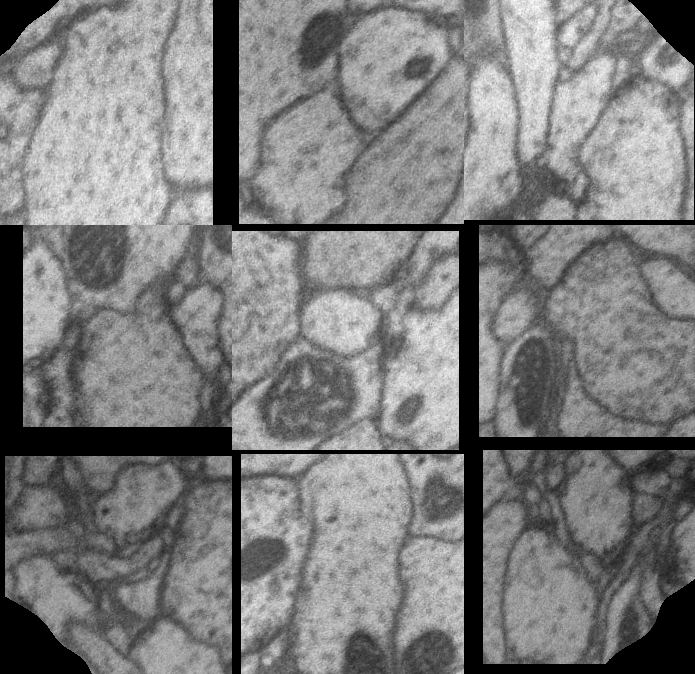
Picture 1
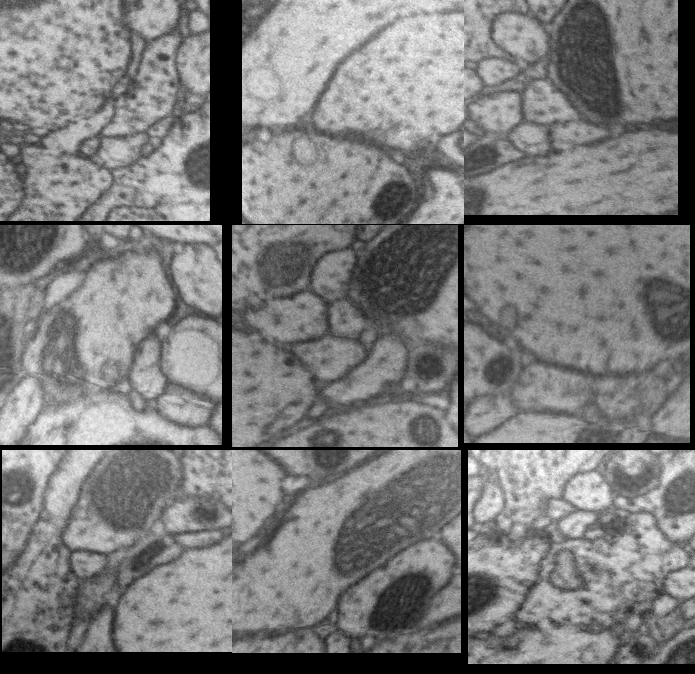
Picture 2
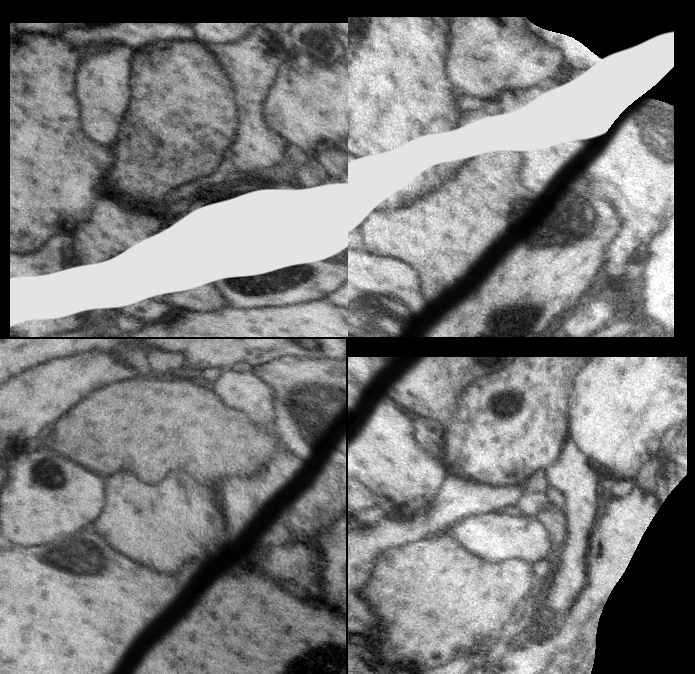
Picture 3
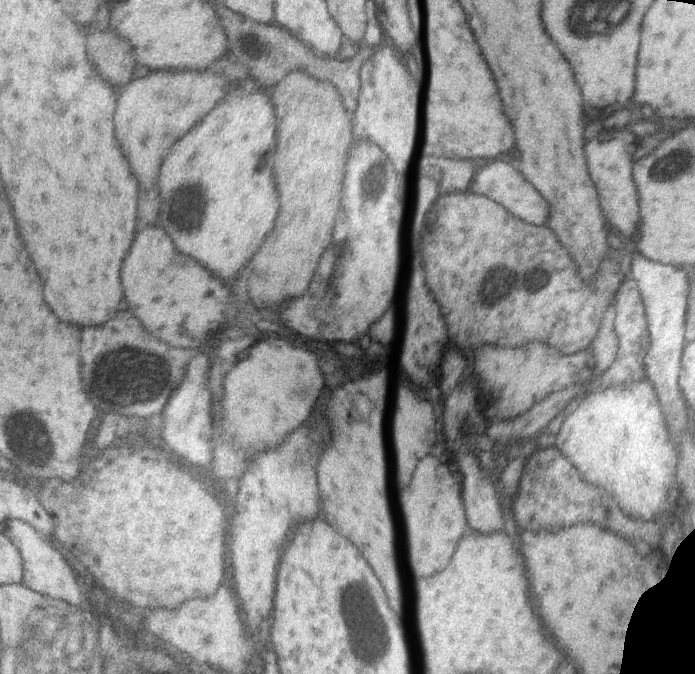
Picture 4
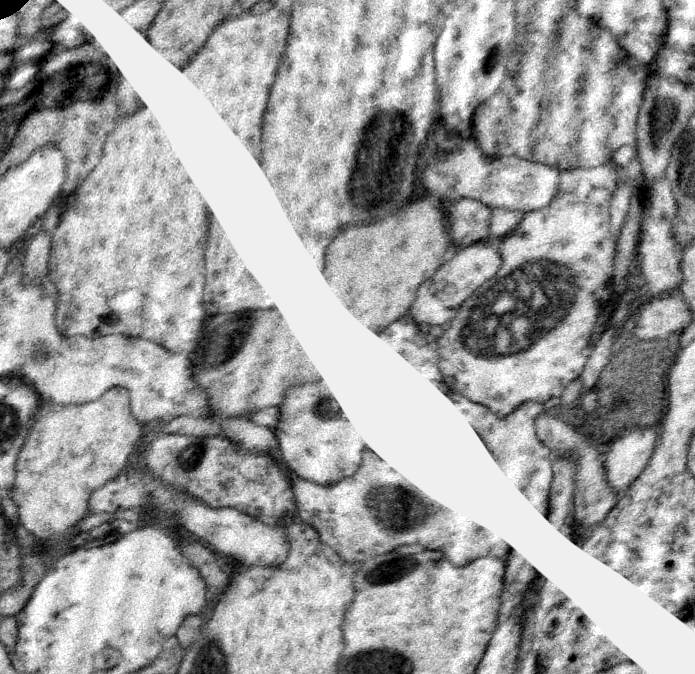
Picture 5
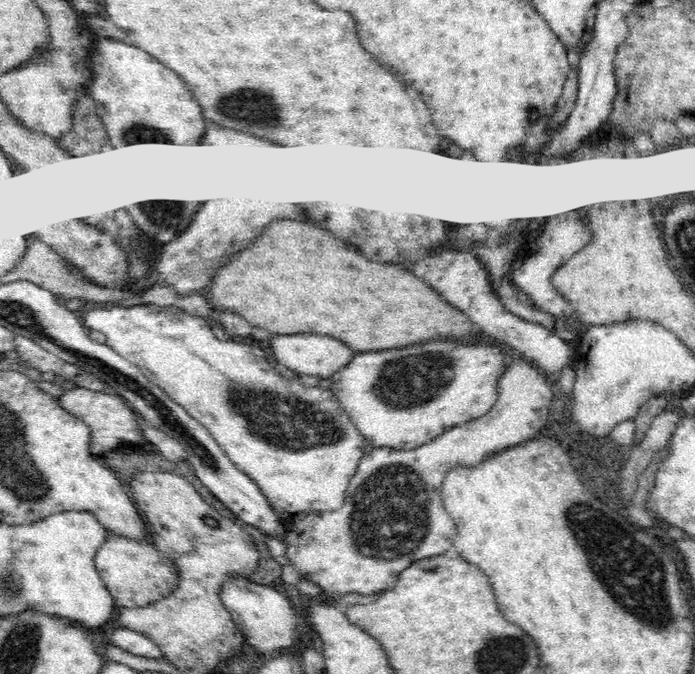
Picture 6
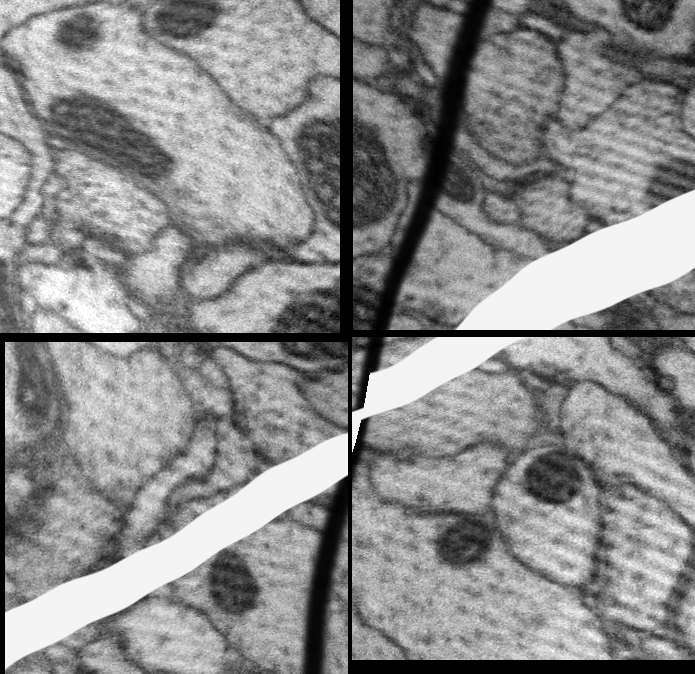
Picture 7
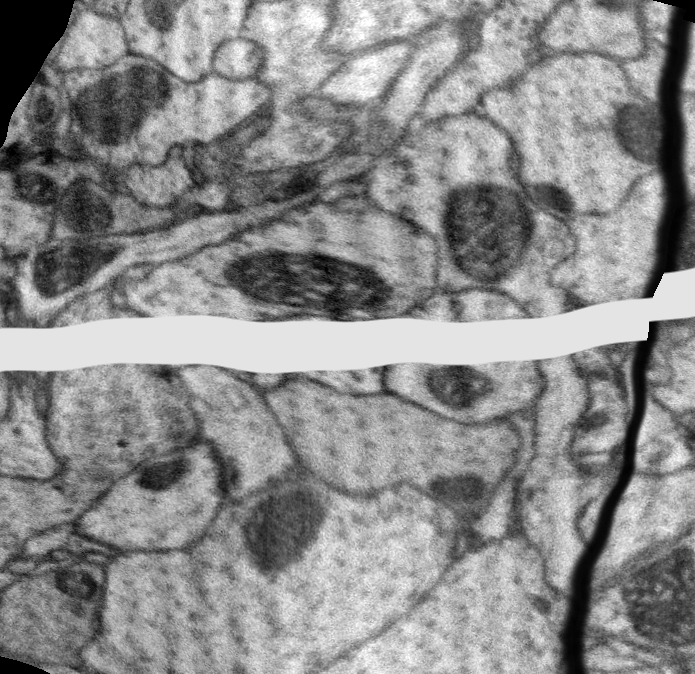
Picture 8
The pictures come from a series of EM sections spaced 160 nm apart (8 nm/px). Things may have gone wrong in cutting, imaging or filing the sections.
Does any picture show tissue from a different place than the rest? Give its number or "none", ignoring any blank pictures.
2

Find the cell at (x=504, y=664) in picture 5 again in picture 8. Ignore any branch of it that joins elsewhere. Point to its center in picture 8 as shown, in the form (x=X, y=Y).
(x=601, y=19)

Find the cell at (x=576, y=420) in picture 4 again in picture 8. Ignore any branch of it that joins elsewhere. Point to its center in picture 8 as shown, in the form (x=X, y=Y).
(x=365, y=75)

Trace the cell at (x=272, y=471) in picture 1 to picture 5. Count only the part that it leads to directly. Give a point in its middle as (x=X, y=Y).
(x=322, y=425)

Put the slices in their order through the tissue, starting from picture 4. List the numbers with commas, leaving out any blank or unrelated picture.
4, 1, 3, 7, 6, 8, 5

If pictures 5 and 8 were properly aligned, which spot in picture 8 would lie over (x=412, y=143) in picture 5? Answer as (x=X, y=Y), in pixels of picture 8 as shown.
(x=264, y=491)

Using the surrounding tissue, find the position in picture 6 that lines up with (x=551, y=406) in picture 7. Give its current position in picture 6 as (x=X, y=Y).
(x=169, y=282)

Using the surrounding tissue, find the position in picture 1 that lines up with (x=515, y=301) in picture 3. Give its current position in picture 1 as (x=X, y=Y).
(x=330, y=616)

